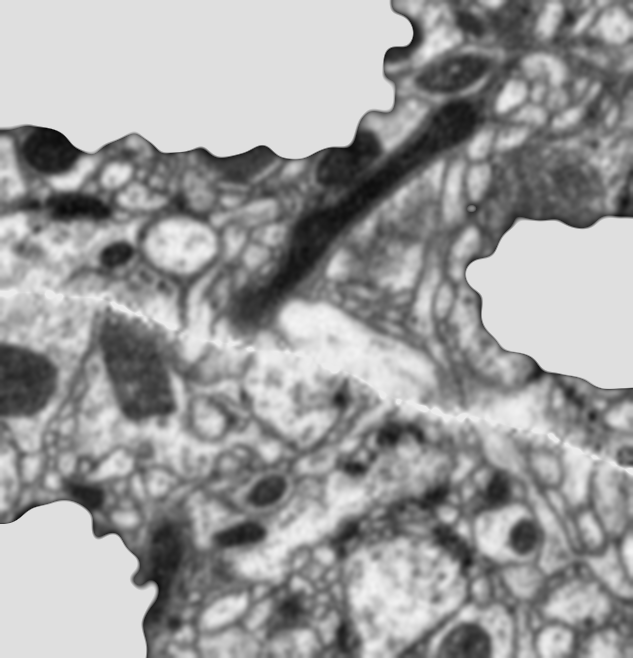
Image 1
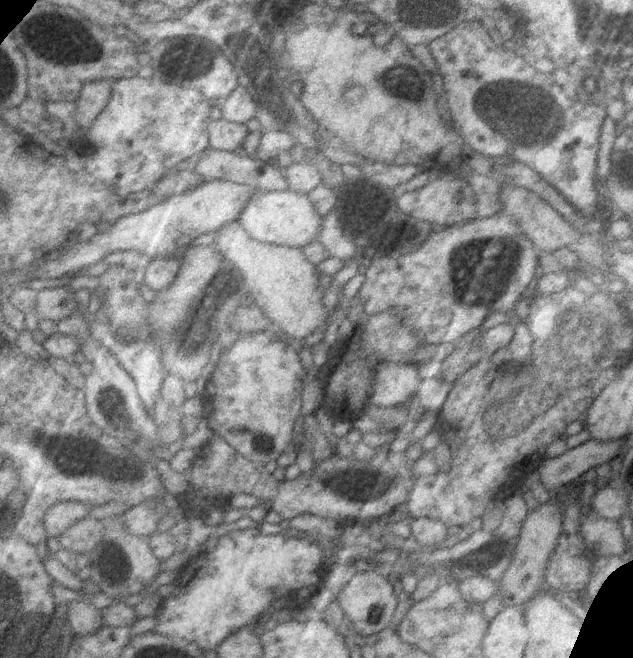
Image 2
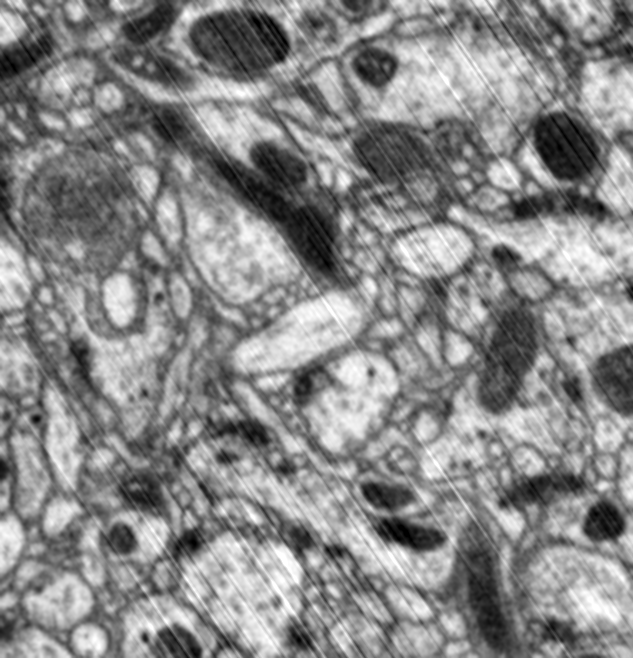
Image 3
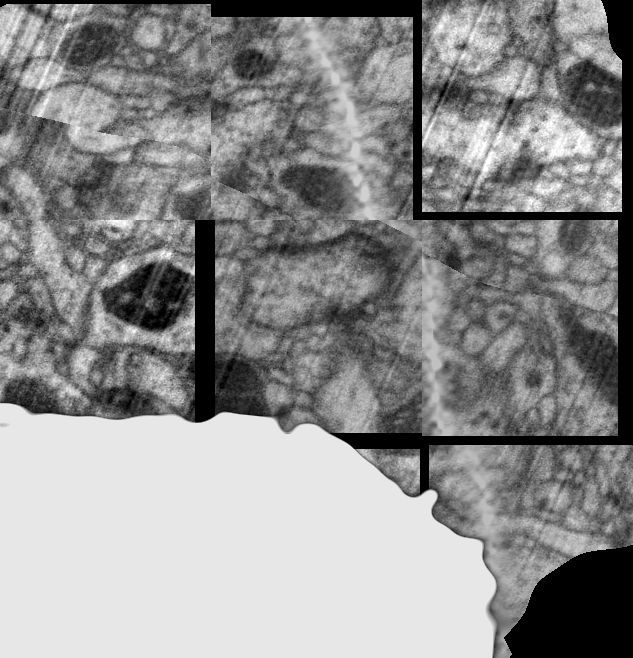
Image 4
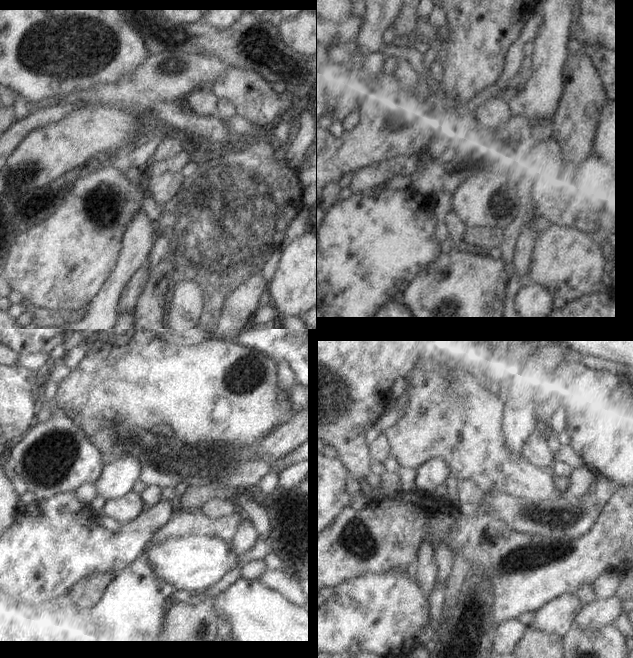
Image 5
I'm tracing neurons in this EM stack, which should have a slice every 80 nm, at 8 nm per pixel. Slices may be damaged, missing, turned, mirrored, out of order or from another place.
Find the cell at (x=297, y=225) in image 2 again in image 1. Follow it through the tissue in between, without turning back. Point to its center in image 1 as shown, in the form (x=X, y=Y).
(x=182, y=246)

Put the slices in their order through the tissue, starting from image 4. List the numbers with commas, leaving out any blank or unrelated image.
4, 2, 5, 3, 1

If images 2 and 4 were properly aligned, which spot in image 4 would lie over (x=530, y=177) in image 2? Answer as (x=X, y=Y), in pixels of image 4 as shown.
(x=60, y=349)

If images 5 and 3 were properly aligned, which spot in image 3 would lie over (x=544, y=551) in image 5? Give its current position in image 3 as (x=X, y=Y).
(x=415, y=536)

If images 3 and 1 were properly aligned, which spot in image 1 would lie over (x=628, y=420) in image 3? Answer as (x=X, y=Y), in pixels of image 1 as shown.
(x=12, y=422)

